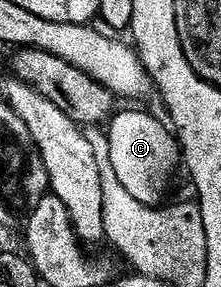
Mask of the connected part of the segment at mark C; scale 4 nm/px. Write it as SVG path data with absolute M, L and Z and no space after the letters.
M120 111L107 124L109 167L117 178L116 186L133 197L137 203L157 207L169 187L173 170L179 167L179 144L174 132L164 122L161 124L155 116L144 115L141 111Z

